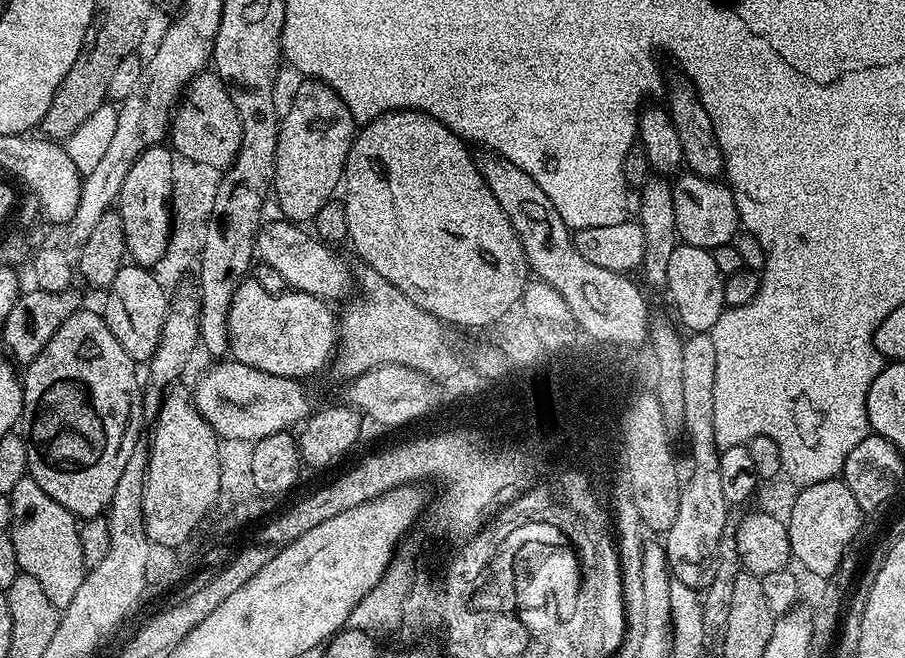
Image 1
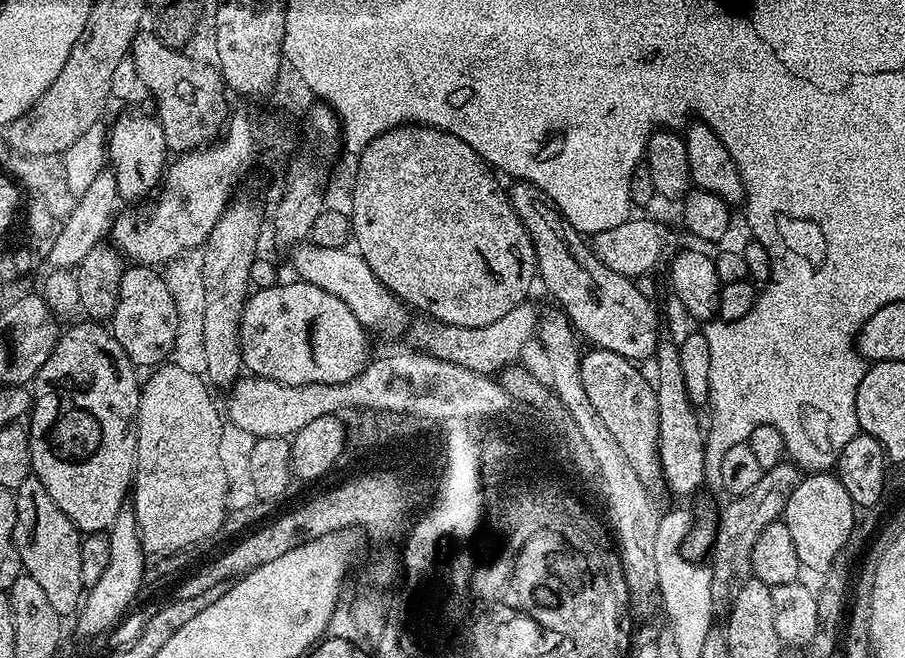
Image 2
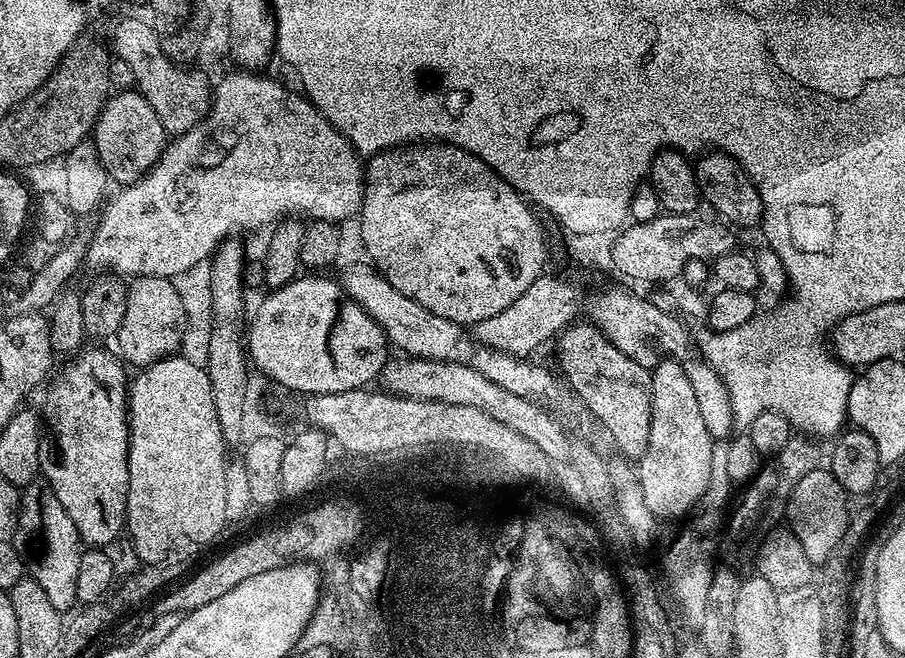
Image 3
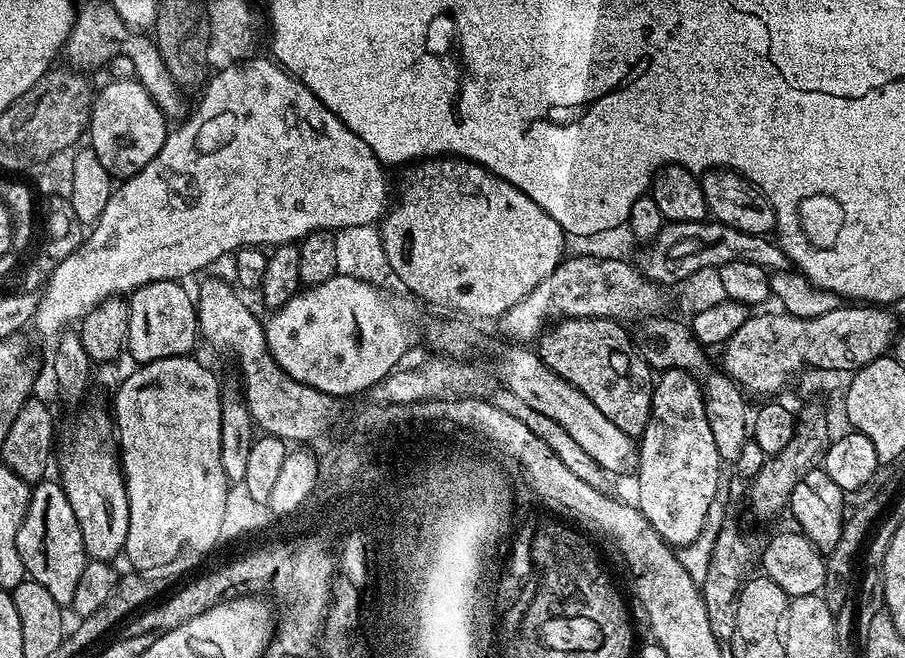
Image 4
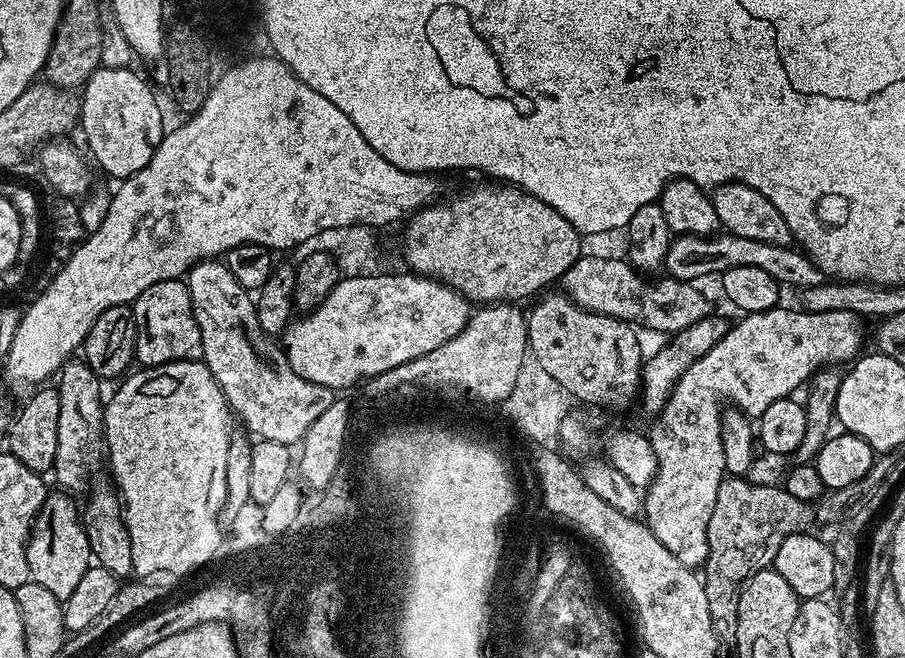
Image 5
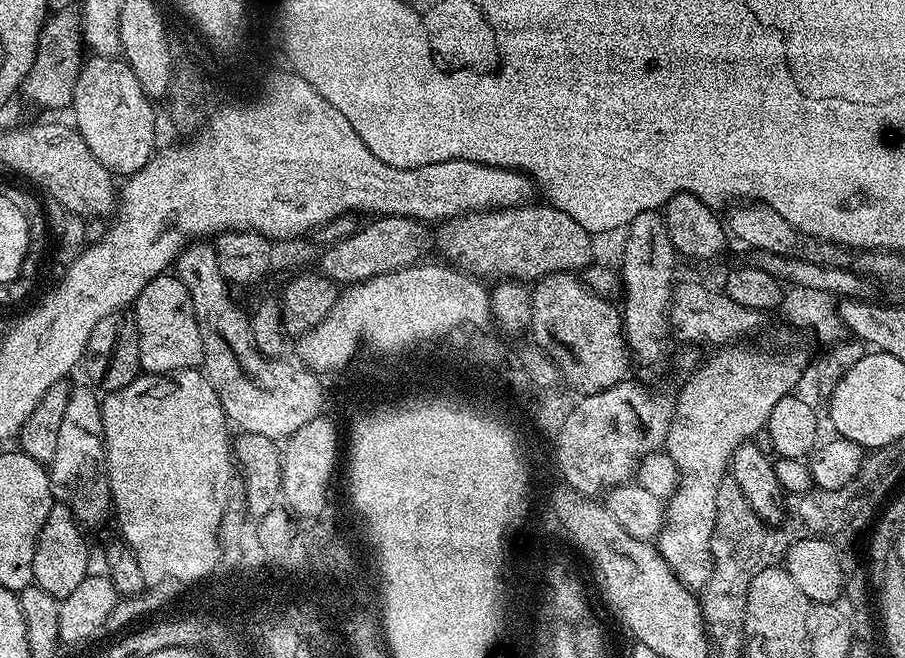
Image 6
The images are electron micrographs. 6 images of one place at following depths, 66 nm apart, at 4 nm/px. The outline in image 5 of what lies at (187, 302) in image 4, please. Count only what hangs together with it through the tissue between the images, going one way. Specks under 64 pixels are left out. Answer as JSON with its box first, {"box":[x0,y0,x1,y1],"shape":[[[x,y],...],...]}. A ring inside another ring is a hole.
{"box":[131,279,203,368],"shape":[[[183,279],[167,280],[150,286],[131,305],[136,323],[135,363],[153,368],[175,360],[198,360],[203,354],[202,337],[194,320],[188,287]]]}

